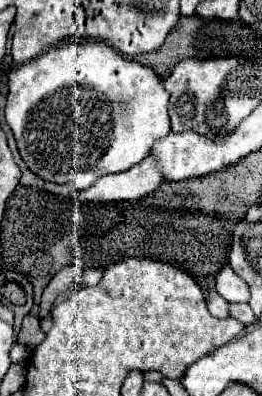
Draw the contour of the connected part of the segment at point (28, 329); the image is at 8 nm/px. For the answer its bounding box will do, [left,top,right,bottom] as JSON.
[18,315,46,345]

